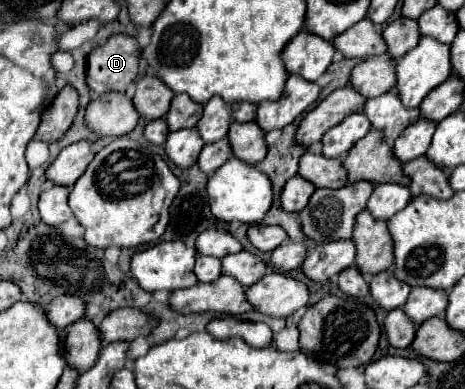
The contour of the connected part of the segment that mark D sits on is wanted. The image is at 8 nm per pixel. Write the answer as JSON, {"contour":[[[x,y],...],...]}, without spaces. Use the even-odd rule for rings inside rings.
{"contour":[[[115,34],[89,54],[87,84],[95,96],[125,92],[139,74],[141,46],[129,34]]]}

